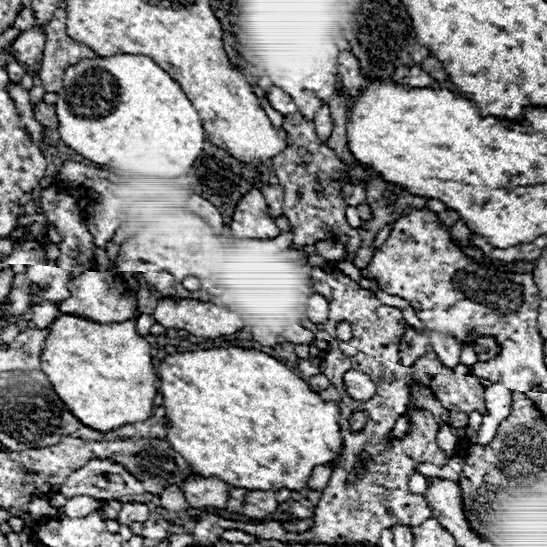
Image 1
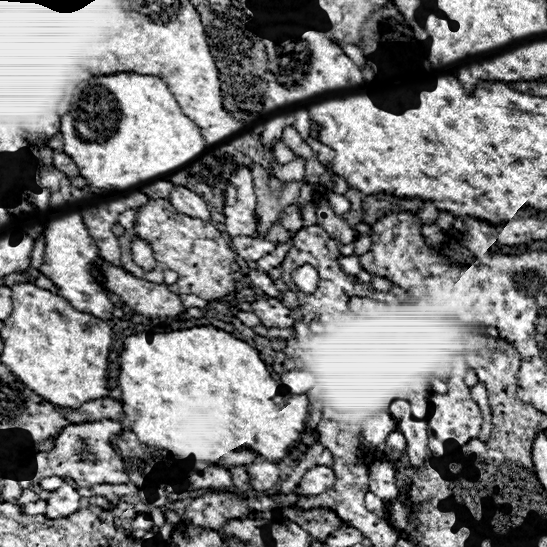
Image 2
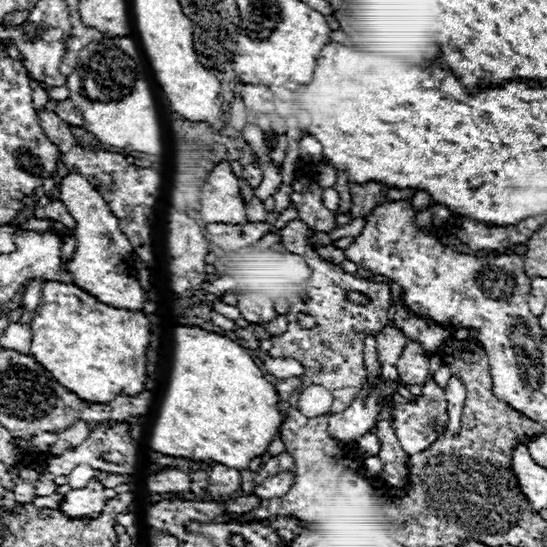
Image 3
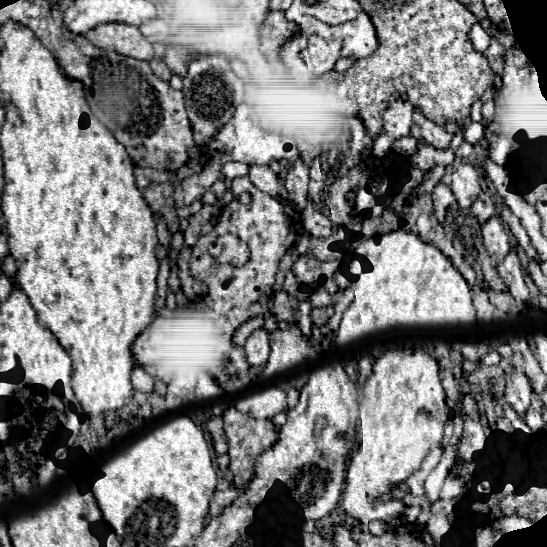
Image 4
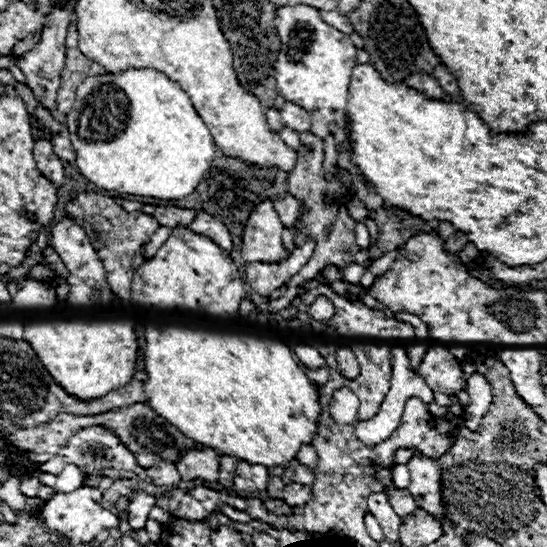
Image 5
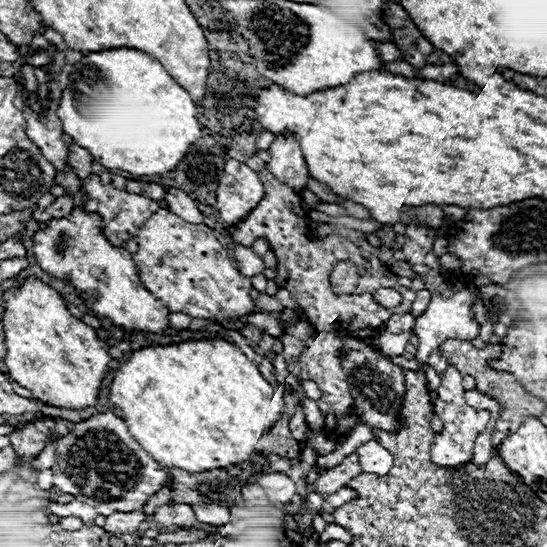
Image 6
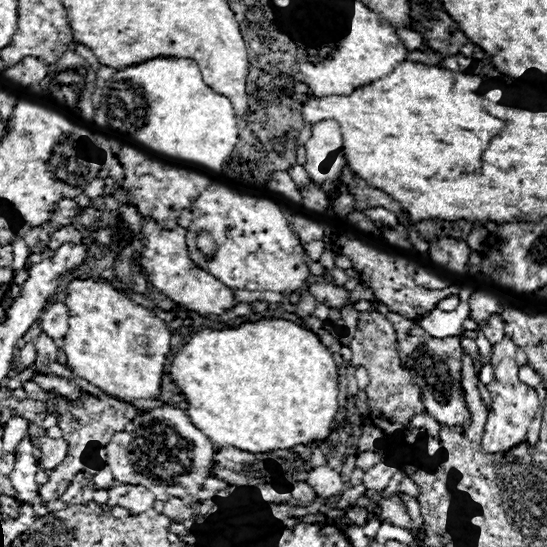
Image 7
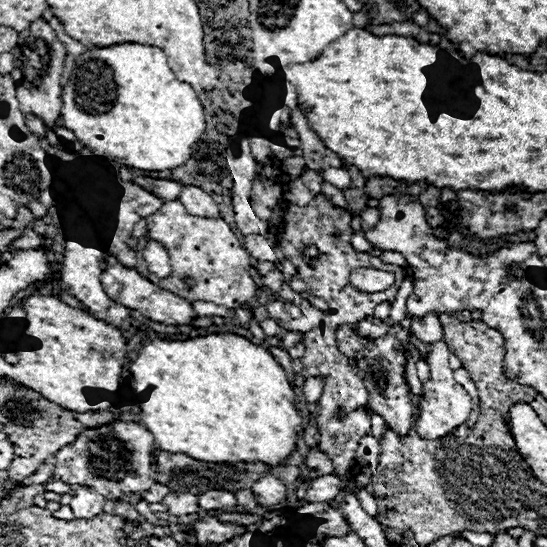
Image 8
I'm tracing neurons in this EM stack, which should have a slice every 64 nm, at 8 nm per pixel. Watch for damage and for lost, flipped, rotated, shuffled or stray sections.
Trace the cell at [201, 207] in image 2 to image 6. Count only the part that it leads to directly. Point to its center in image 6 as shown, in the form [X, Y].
[177, 201]

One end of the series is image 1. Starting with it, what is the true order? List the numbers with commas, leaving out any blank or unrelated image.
1, 5, 3, 2, 8, 7, 6, 4

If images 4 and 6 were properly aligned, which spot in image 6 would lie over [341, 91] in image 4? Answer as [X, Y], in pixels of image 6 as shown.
[412, 416]

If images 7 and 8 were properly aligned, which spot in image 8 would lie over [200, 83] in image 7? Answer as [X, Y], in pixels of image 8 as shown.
[165, 69]

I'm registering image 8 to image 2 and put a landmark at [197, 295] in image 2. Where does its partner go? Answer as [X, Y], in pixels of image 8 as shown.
[215, 302]

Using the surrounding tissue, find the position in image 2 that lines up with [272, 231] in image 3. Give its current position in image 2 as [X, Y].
[289, 242]

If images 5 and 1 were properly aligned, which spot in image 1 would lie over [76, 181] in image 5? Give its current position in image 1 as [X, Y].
[63, 151]

